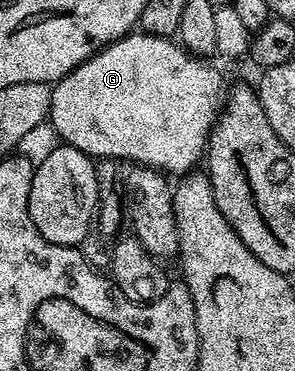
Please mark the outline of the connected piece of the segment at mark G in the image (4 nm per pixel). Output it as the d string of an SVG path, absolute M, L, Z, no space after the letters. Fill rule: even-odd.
M134 30L128 36L122 36L121 39L109 44L99 52L94 52L90 60L85 60L71 74L67 74L62 80L56 81L52 85L53 97L49 107L48 123L53 125L58 137L64 143L73 148L86 152L91 158L104 158L106 160L133 160L134 165L144 166L154 170L160 170L166 174L172 174L180 178L196 169L197 164L202 163L203 157L207 152L209 134L213 130L213 124L217 121L219 111L223 106L223 91L221 92L221 72L217 68L209 65L210 61L205 58L198 58L194 53L181 47L176 39L167 36L152 36L149 32Z

